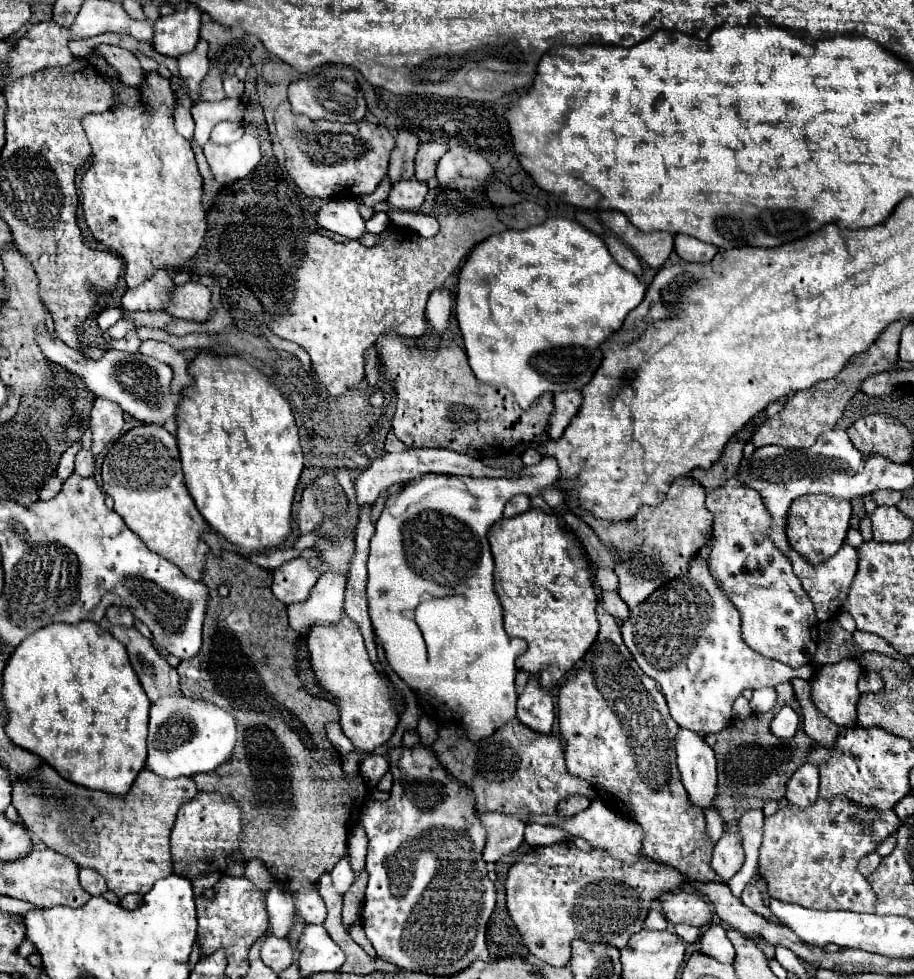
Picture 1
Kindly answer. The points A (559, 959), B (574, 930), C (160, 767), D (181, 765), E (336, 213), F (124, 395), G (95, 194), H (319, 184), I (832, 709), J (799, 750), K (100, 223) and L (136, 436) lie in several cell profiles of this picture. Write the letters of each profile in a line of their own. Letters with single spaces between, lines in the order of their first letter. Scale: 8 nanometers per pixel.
A B
C D
E
F
G K
H
I
J
L

